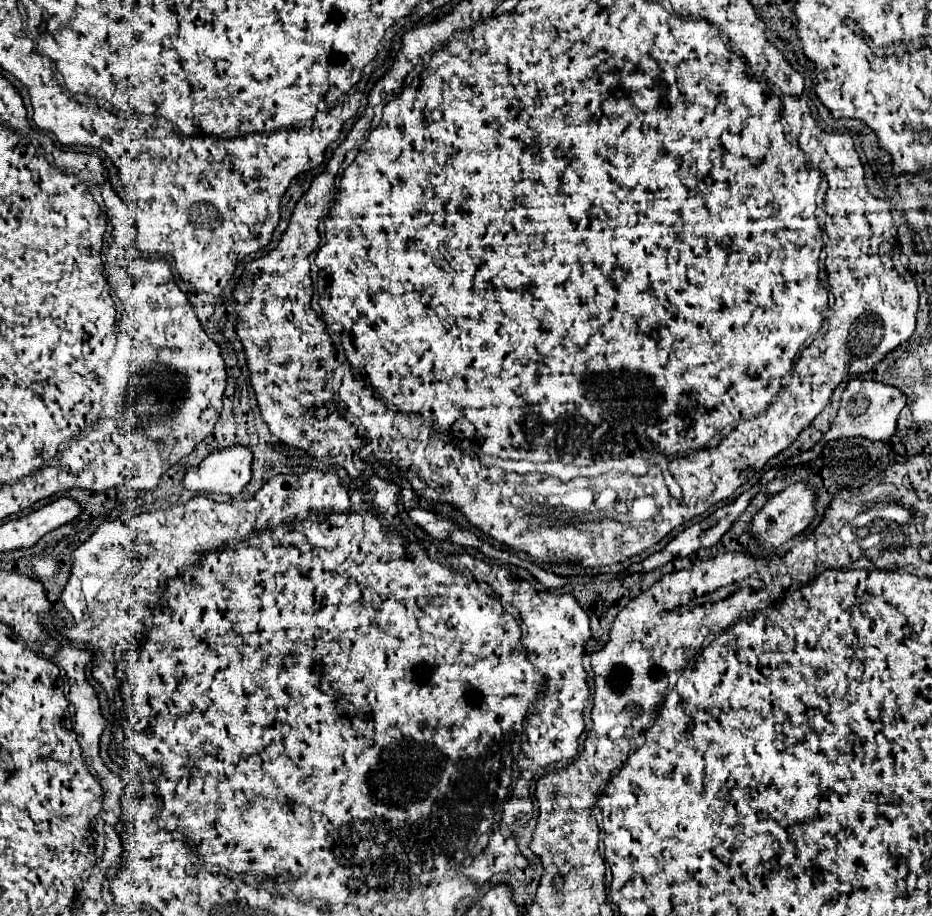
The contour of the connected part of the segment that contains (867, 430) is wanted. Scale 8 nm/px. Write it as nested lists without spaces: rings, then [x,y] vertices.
[[[850,380],[846,390],[842,392],[840,410],[834,418],[832,428],[826,432],[826,440],[846,438],[846,436],[862,436],[868,440],[888,440],[896,432],[896,422],[906,406],[908,398],[896,386],[876,382],[876,380]]]

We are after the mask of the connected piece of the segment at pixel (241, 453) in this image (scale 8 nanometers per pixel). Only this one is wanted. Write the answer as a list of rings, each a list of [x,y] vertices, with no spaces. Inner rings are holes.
[[[244,446],[212,452],[184,476],[184,488],[220,496],[236,496],[250,482],[252,454]]]

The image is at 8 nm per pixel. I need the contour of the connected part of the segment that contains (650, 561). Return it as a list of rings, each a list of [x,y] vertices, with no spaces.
[[[664,548],[663,550],[648,556],[641,563],[641,565],[645,571],[649,572],[658,567],[664,566],[665,564],[671,562],[673,559],[674,556],[667,549]]]

